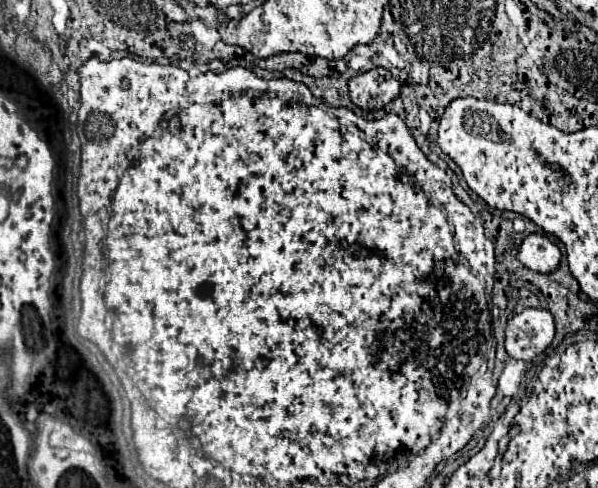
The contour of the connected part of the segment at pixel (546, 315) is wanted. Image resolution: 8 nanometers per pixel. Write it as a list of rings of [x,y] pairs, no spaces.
[[[524,309],[506,327],[506,351],[514,359],[532,361],[554,339],[554,315],[546,309]]]

